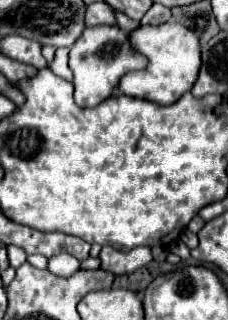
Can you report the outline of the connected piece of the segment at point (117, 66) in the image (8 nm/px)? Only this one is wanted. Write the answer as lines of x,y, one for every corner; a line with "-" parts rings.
97,26
87,28
77,44
69,52
69,68
73,70
75,86
75,104
81,108
93,108
113,94
119,78
137,68
145,68
147,60
141,54
135,54
129,44
129,36
123,34
117,26

